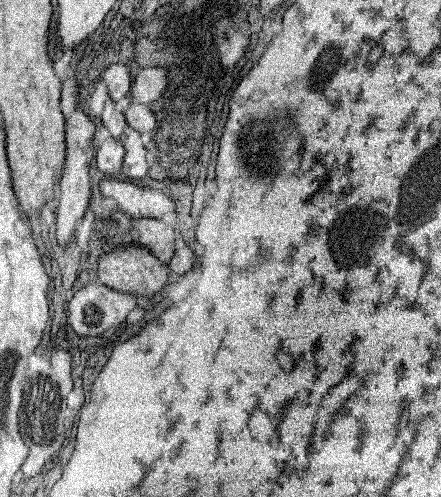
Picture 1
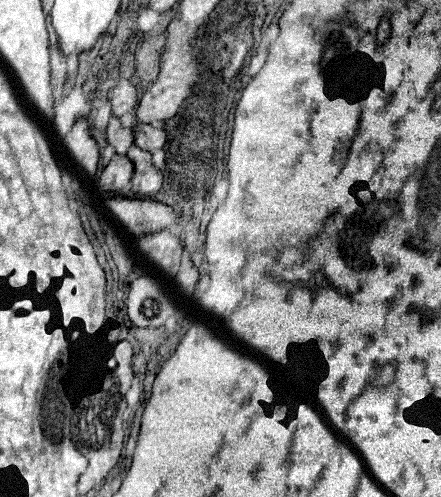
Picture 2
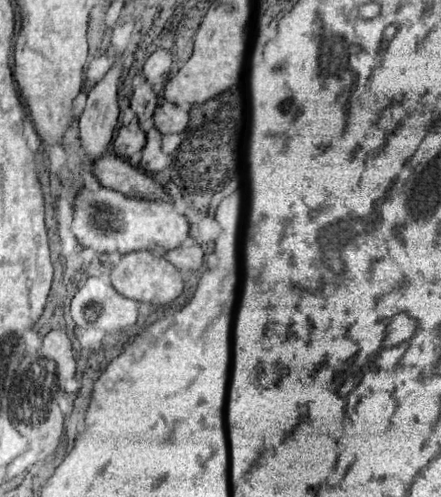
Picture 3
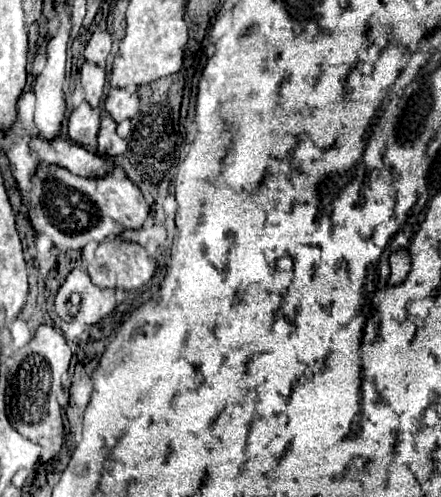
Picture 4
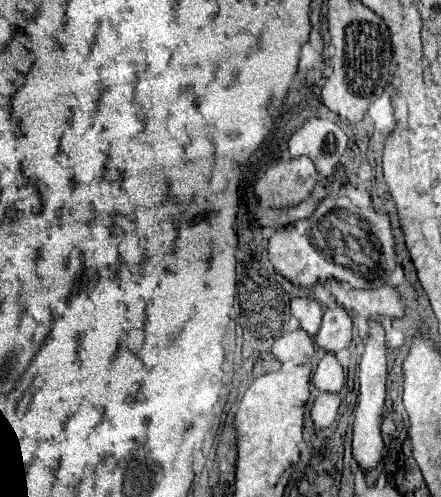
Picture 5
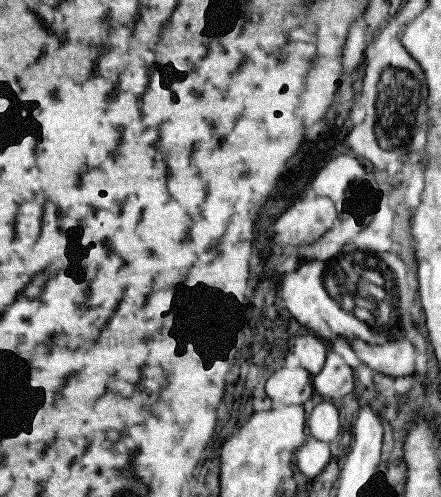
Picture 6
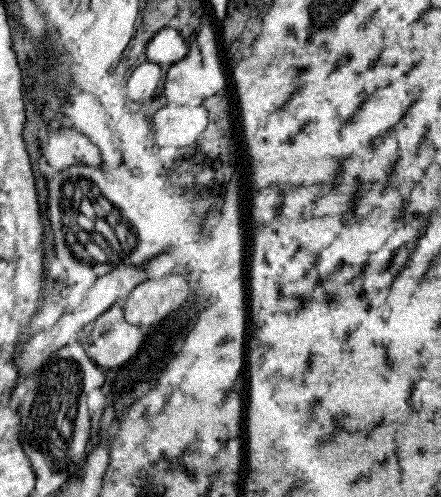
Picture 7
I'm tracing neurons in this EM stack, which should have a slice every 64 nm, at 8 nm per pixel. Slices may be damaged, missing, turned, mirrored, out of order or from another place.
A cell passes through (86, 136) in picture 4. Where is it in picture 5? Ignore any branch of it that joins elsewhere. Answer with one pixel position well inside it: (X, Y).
(334, 333)

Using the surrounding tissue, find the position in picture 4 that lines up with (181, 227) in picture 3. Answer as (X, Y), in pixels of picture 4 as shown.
(145, 206)

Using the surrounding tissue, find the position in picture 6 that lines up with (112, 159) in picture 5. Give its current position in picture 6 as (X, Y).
(135, 179)

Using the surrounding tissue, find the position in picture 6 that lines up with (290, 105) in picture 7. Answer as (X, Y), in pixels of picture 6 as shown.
(142, 418)

